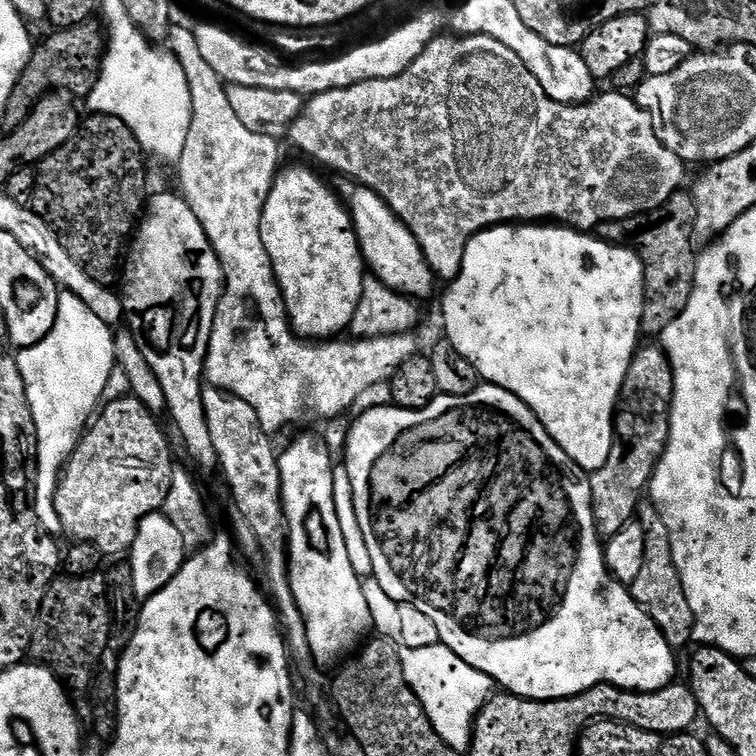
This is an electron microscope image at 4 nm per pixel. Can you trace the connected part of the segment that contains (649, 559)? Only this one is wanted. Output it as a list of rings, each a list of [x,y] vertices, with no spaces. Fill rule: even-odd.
[[[651,502],[641,503],[638,521],[645,534],[645,561],[642,562],[638,578],[630,585],[630,591],[638,607],[660,627],[660,633],[668,645],[673,650],[681,650],[692,640],[694,614],[690,610],[690,602],[686,602],[678,566],[674,566],[674,550],[670,550],[668,525],[662,522],[656,505]]]

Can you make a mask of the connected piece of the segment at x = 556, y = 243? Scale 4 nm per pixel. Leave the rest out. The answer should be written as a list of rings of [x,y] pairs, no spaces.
[[[511,222],[508,224],[495,224],[492,228],[485,228],[478,235],[472,236],[462,254],[462,264],[458,270],[458,274],[447,285],[448,288],[444,292],[444,333],[443,335],[454,346],[454,350],[458,350],[458,354],[462,354],[462,358],[469,360],[478,370],[481,381],[489,384],[497,384],[499,388],[510,390],[518,398],[522,398],[522,402],[526,402],[526,406],[530,406],[530,410],[534,410],[534,414],[542,422],[542,426],[546,426],[546,430],[550,434],[550,438],[554,438],[554,442],[558,442],[558,446],[562,446],[562,450],[566,450],[566,454],[572,459],[579,468],[583,468],[585,472],[591,474],[597,472],[602,466],[606,466],[606,458],[610,458],[610,450],[612,449],[612,441],[616,435],[616,404],[620,400],[620,391],[622,390],[622,382],[626,378],[626,370],[630,370],[630,362],[634,358],[636,349],[642,340],[640,323],[644,317],[644,267],[638,258],[638,254],[633,252],[627,246],[618,244],[608,244],[605,240],[599,240],[595,234],[589,234],[584,230],[577,230],[567,226],[561,226],[555,222]]]

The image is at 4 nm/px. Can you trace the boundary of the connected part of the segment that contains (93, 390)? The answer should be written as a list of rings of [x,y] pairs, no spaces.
[[[64,290],[60,294],[54,330],[42,342],[19,349],[15,358],[18,370],[22,370],[22,382],[26,382],[26,398],[30,398],[34,426],[38,430],[36,513],[44,529],[59,537],[64,527],[56,509],[56,486],[64,465],[80,445],[80,437],[105,399],[104,391],[112,380],[112,371],[117,371],[114,332],[78,297]]]

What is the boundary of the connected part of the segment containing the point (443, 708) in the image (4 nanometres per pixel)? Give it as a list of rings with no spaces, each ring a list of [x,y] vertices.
[[[443,642],[425,648],[411,649],[404,656],[404,677],[414,690],[418,702],[426,710],[442,742],[446,742],[446,746],[450,746],[457,754],[467,753],[472,747],[472,728],[476,724],[476,715],[483,710],[485,702],[494,692],[494,682],[490,677],[482,674],[482,670],[474,670],[474,666],[462,662],[462,658],[458,658],[458,654],[454,654],[454,650],[447,648]]]

